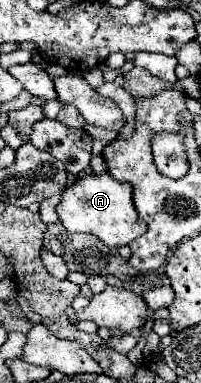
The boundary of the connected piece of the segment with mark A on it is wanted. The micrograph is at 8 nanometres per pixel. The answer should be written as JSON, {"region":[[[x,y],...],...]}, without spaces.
{"region":[[[108,172],[96,176],[82,176],[78,182],[66,188],[58,210],[58,218],[68,232],[86,232],[98,236],[106,246],[120,248],[146,232],[146,222],[138,216],[132,202],[132,186],[112,178]]]}

